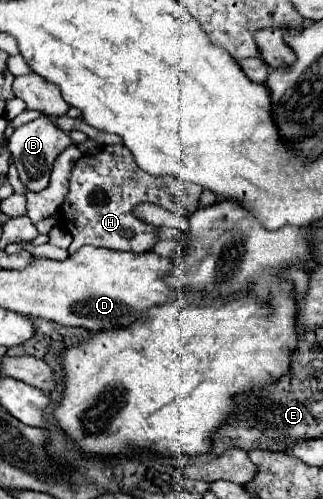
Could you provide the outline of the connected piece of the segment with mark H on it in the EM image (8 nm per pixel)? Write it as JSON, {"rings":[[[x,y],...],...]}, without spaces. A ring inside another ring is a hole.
{"rings":[[[104,145],[94,155],[82,155],[70,173],[68,193],[58,209],[60,227],[72,235],[68,247],[70,253],[78,251],[82,245],[106,247],[114,251],[146,253],[156,243],[158,227],[150,227],[132,215],[132,207],[138,203],[156,203],[178,215],[192,215],[198,209],[202,187],[186,183],[178,177],[164,175],[154,177],[146,171],[134,167],[134,159],[124,145]]]}

